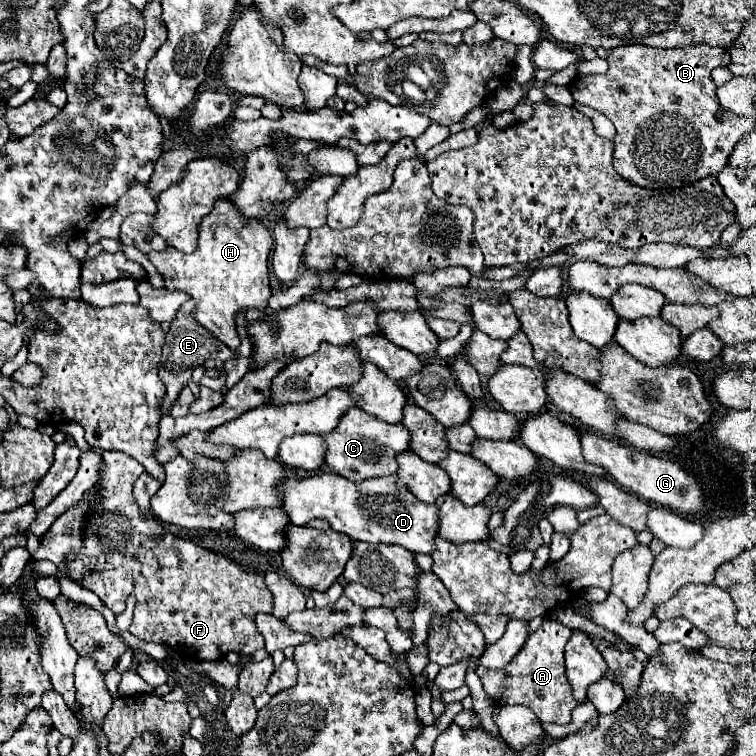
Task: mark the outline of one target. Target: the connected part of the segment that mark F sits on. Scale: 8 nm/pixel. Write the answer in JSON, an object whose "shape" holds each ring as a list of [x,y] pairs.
{"shape":[[[116,450],[102,452],[102,458],[104,458],[104,468],[100,478],[102,506],[98,506],[88,518],[84,546],[68,554],[68,574],[74,580],[80,580],[86,566],[92,568],[94,572],[84,580],[84,586],[88,586],[88,590],[94,590],[114,614],[121,614],[125,609],[126,598],[134,596],[136,608],[129,632],[142,640],[170,646],[172,652],[184,656],[186,660],[214,662],[226,656],[228,652],[250,656],[260,648],[264,648],[263,637],[253,633],[253,628],[248,628],[248,622],[256,612],[272,610],[272,594],[264,584],[264,576],[256,572],[246,572],[242,566],[224,558],[222,554],[214,554],[206,548],[196,546],[190,540],[182,540],[166,532],[162,524],[156,522],[156,518],[152,518],[150,510],[144,510],[134,502],[130,482],[136,482],[138,476],[144,472],[140,462]]]}

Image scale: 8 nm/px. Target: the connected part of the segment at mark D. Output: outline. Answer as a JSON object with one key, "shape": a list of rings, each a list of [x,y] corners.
{"shape":[[[318,474],[302,480],[286,478],[276,488],[282,496],[280,508],[296,526],[304,526],[314,518],[324,518],[334,530],[350,536],[352,540],[398,544],[410,552],[422,554],[430,554],[434,550],[436,504],[424,504],[418,498],[412,498],[406,488],[396,486],[394,476],[370,478],[358,484],[338,474]]]}

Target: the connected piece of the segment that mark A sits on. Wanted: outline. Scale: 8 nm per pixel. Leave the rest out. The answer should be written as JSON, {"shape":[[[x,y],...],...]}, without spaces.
{"shape":[[[546,618],[506,668],[492,670],[492,668],[478,666],[476,674],[480,676],[482,686],[486,694],[494,700],[494,704],[500,704],[500,706],[522,704],[534,710],[542,722],[570,724],[572,710],[578,704],[572,696],[572,686],[568,684],[564,674],[564,646],[570,634],[572,630],[568,626]]]}

